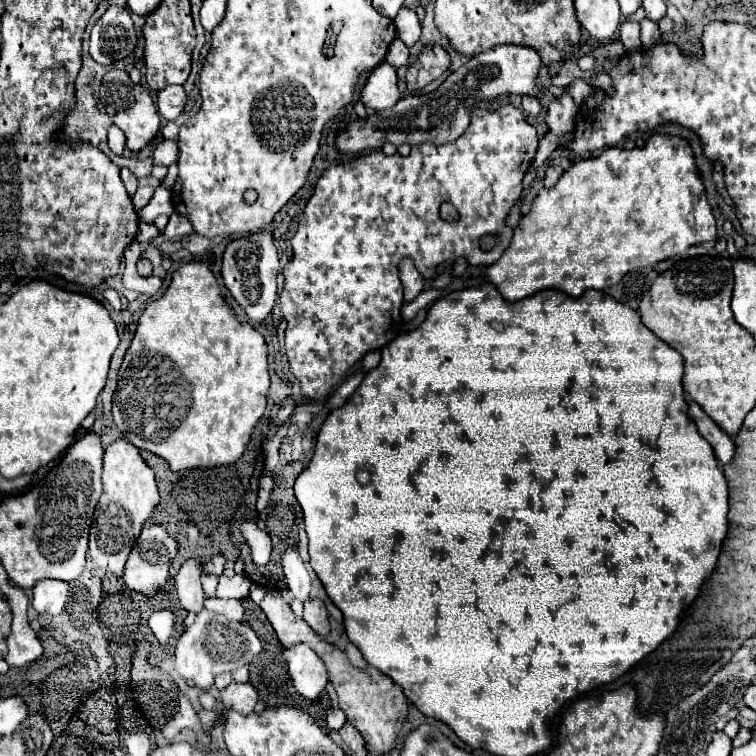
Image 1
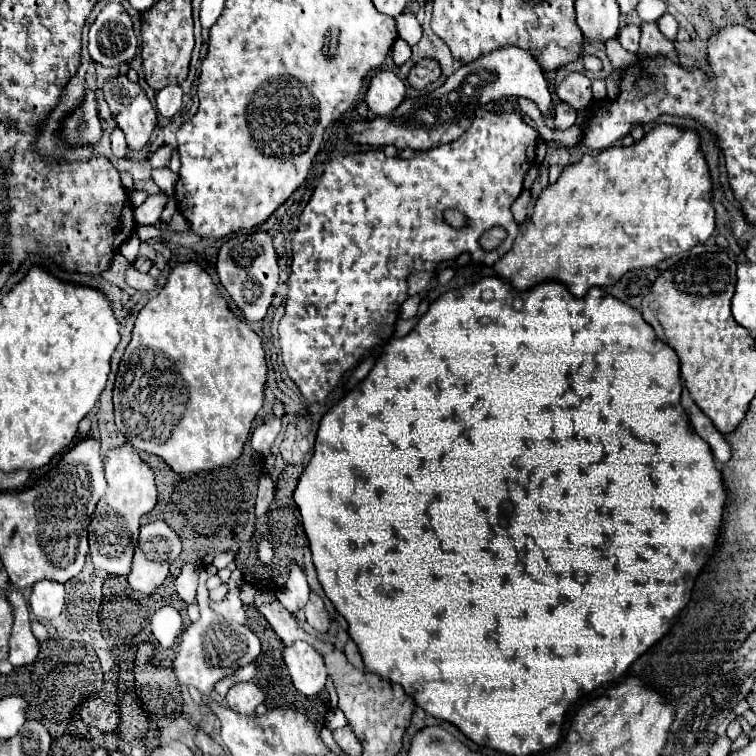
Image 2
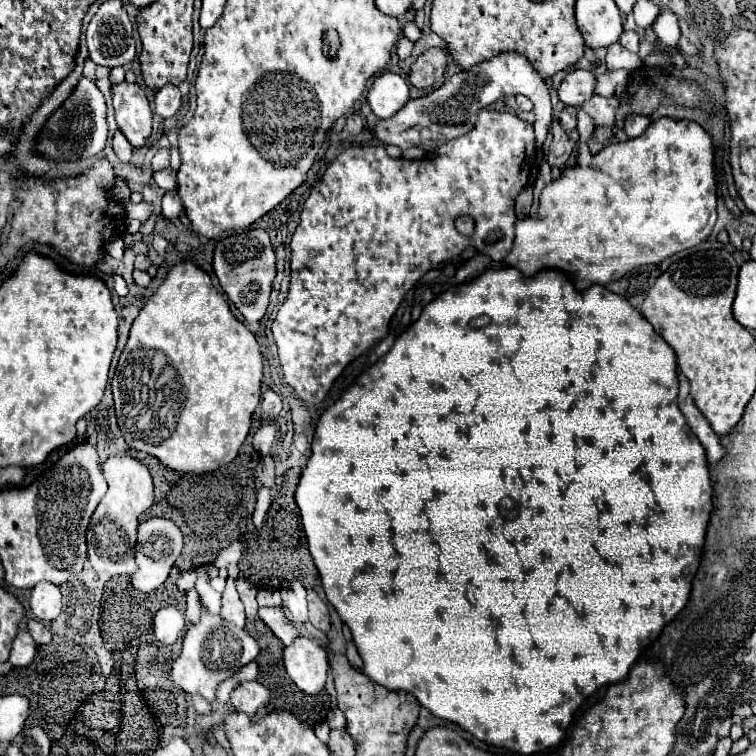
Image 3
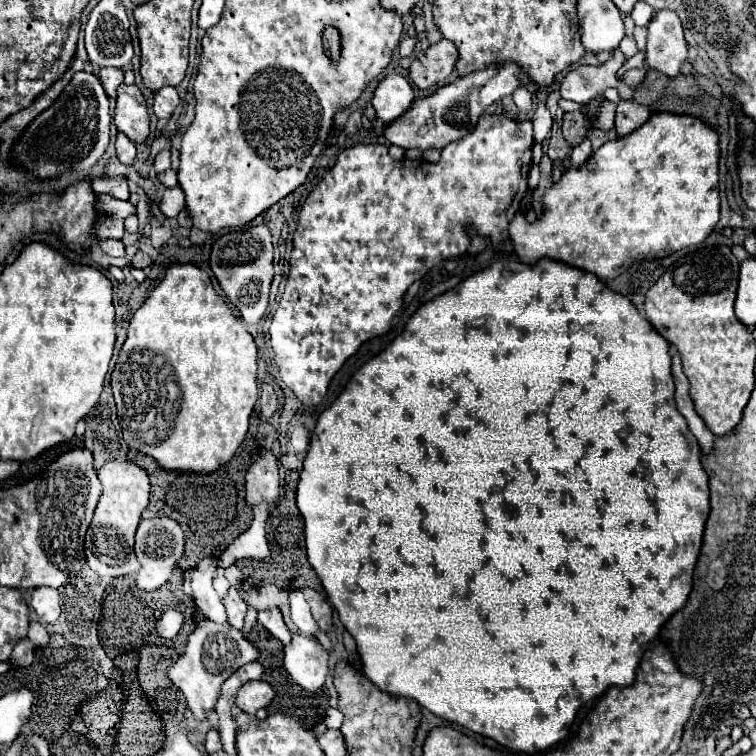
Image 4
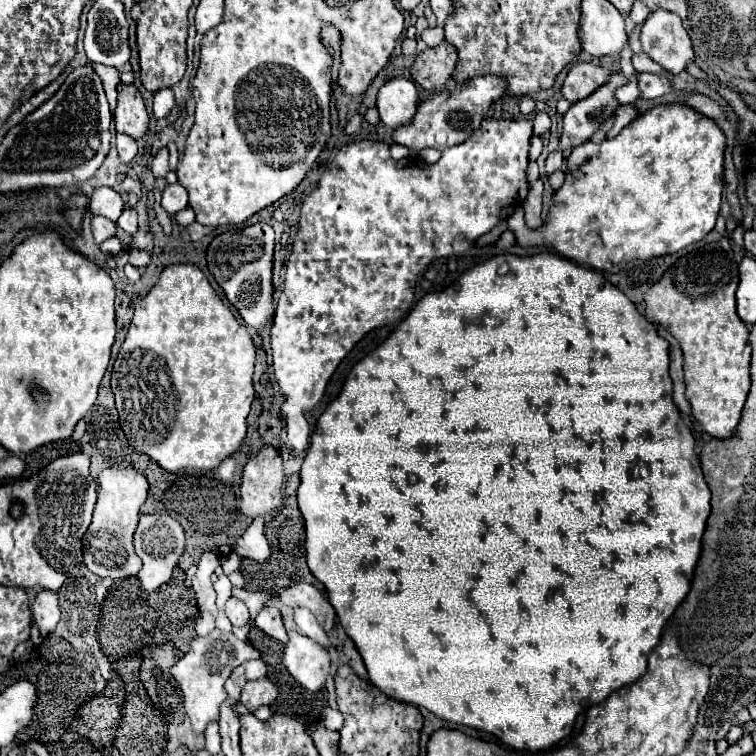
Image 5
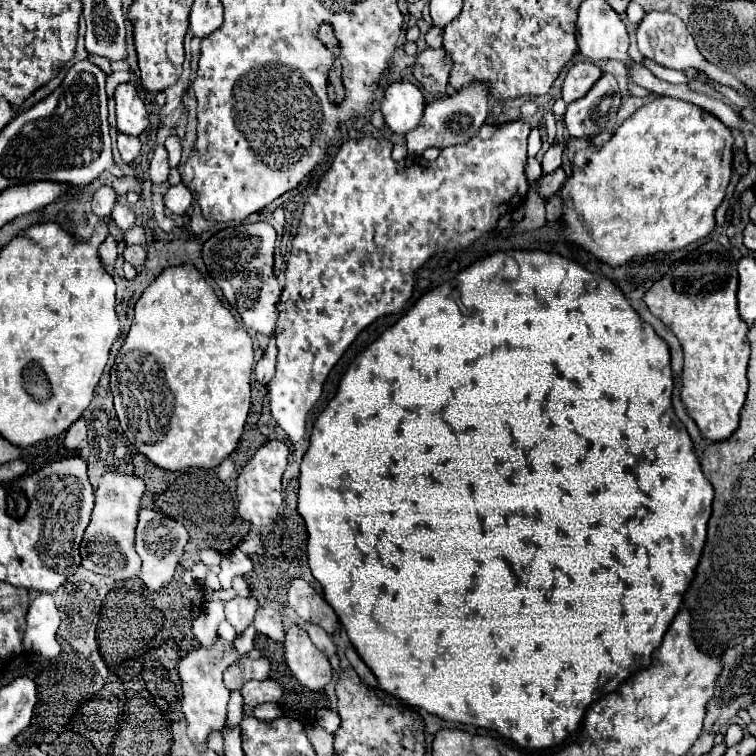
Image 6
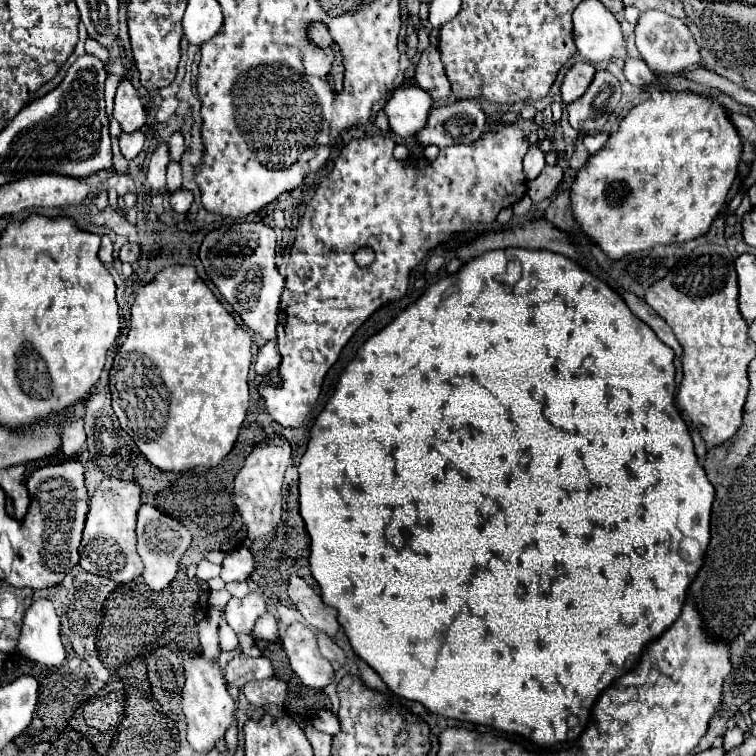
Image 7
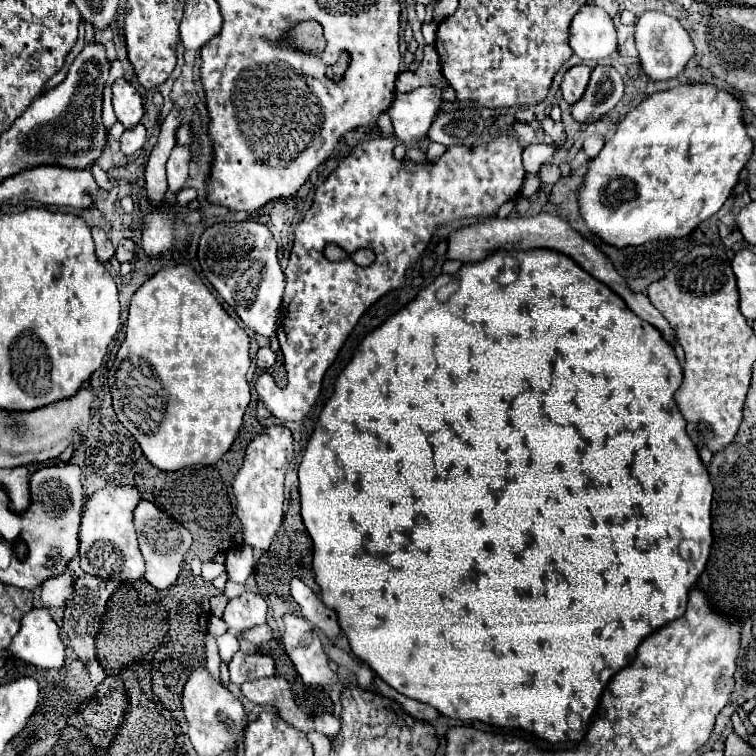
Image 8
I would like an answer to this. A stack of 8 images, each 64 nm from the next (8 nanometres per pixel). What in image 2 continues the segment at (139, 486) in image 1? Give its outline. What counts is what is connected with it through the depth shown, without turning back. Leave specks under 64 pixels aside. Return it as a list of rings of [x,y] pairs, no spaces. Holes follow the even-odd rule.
[[[124,444],[108,452],[108,456],[104,458],[104,472],[108,480],[108,492],[102,496],[90,518],[88,526],[90,558],[98,572],[104,574],[108,572],[112,576],[126,576],[130,574],[132,568],[132,554],[138,540],[140,518],[148,514],[156,504],[154,472],[150,470],[148,464],[140,460],[140,456],[130,444]]]

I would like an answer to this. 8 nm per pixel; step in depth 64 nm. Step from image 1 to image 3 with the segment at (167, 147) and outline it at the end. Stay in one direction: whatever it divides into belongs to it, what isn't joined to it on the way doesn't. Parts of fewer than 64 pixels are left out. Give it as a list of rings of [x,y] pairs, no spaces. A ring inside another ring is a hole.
[[[162,148],[152,158],[152,168],[154,170],[162,170],[162,168],[168,168],[168,166],[170,166],[170,152],[166,148]]]

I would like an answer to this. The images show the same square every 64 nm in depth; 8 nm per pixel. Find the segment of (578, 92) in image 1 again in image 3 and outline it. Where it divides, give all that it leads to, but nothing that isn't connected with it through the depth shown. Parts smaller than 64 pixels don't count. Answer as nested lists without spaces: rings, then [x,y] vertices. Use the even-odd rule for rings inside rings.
[[[572,70],[558,88],[558,98],[568,106],[578,106],[596,94],[596,74],[592,70]]]

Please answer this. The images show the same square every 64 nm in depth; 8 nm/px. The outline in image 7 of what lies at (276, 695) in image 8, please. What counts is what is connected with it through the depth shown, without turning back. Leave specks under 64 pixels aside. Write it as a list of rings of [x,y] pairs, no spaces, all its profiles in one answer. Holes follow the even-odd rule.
[[[268,678],[268,680],[252,680],[242,688],[244,696],[250,700],[252,706],[266,706],[276,704],[280,708],[286,708],[286,696],[288,686],[284,680]]]

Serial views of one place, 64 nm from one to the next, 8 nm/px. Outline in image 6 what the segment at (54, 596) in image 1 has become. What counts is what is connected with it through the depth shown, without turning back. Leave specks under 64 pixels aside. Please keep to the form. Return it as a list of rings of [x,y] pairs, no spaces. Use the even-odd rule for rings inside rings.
[[[40,594],[28,610],[26,634],[22,640],[24,652],[32,652],[44,660],[58,660],[62,648],[56,640],[60,626],[60,612],[50,594]]]

